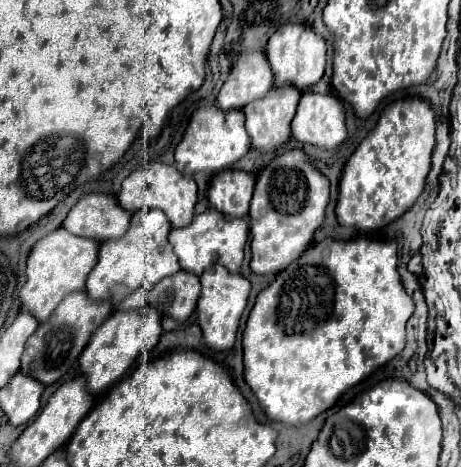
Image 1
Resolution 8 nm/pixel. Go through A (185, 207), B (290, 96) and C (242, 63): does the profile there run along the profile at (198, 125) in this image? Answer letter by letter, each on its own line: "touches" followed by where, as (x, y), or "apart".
A: touches (181, 171)
B: touches (245, 128)
C: touches (225, 109)

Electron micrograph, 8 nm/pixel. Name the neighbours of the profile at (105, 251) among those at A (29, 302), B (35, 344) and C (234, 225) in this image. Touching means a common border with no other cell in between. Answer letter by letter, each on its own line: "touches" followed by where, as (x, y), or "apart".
A: touches (93, 267)
B: touches (98, 300)
C: touches (173, 249)

